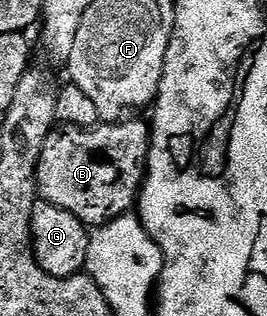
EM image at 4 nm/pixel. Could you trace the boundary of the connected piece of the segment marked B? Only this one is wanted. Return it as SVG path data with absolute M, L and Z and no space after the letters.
M132 120L101 123L90 129L81 129L78 125L57 128L46 139L42 159L38 159L39 196L70 211L89 227L105 225L123 213L133 212L148 172L148 148L152 138L147 120Z

